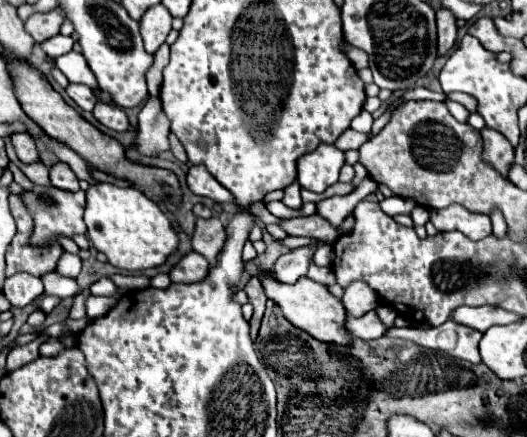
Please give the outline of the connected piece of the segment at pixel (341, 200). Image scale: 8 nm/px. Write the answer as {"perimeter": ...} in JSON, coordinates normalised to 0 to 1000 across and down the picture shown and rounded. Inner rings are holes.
{"perimeter":[[[694,407],[694,412],[683,421],[683,430],[676,430],[668,444],[630,449],[630,453],[607,458],[607,462],[600,467],[600,476],[603,476],[600,485],[603,485],[615,503],[622,503],[630,517],[645,517],[649,503],[653,503],[660,490],[668,490],[672,471],[676,471],[691,449],[698,449],[702,439],[710,439],[713,426],[717,426],[717,421],[713,421],[710,412]]]}

